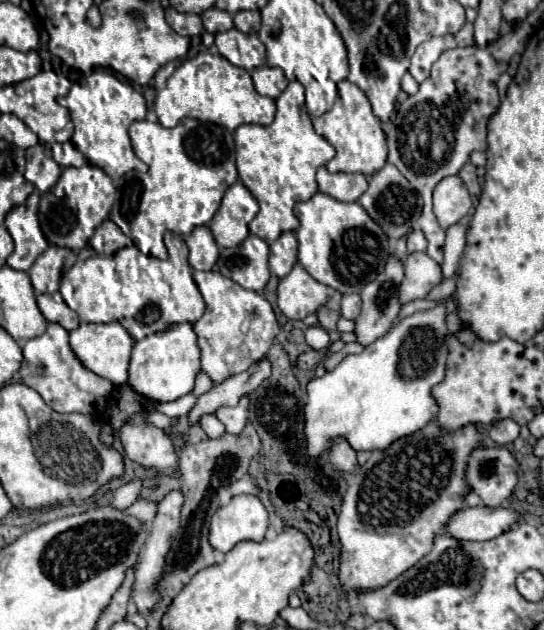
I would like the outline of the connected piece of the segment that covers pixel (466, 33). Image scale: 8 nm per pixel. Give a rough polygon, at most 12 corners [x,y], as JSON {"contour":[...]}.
{"contour":[[464,23],[462,29],[454,35],[460,47],[472,45],[472,25]]}

